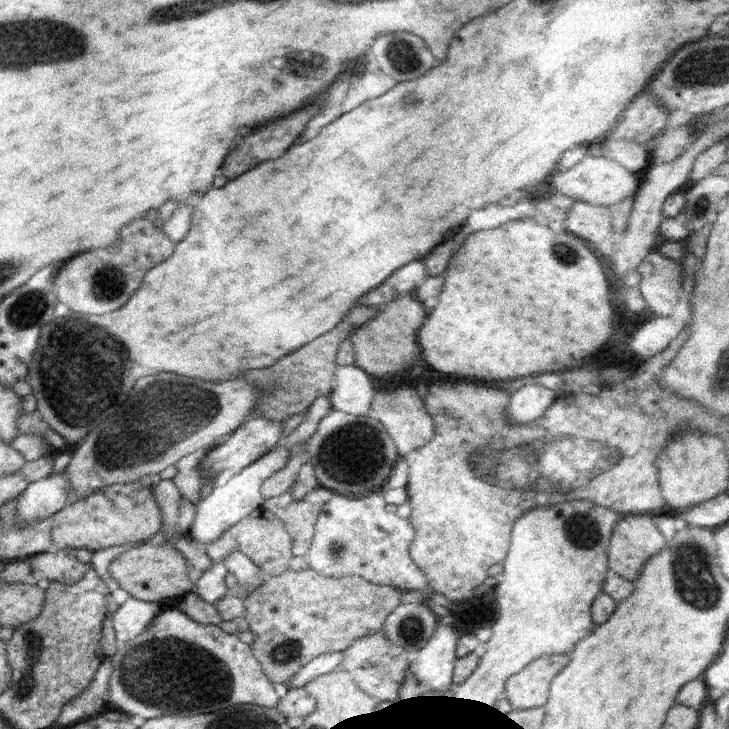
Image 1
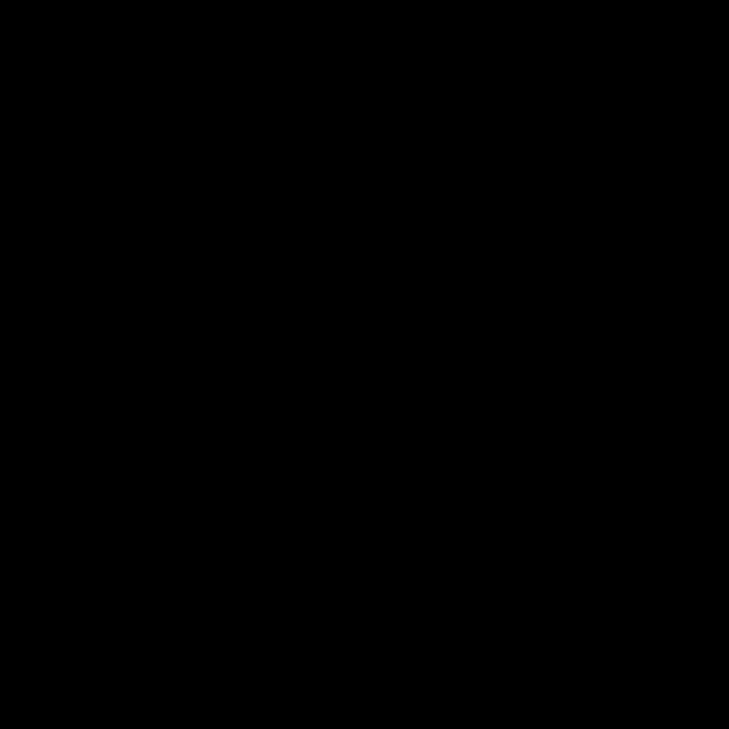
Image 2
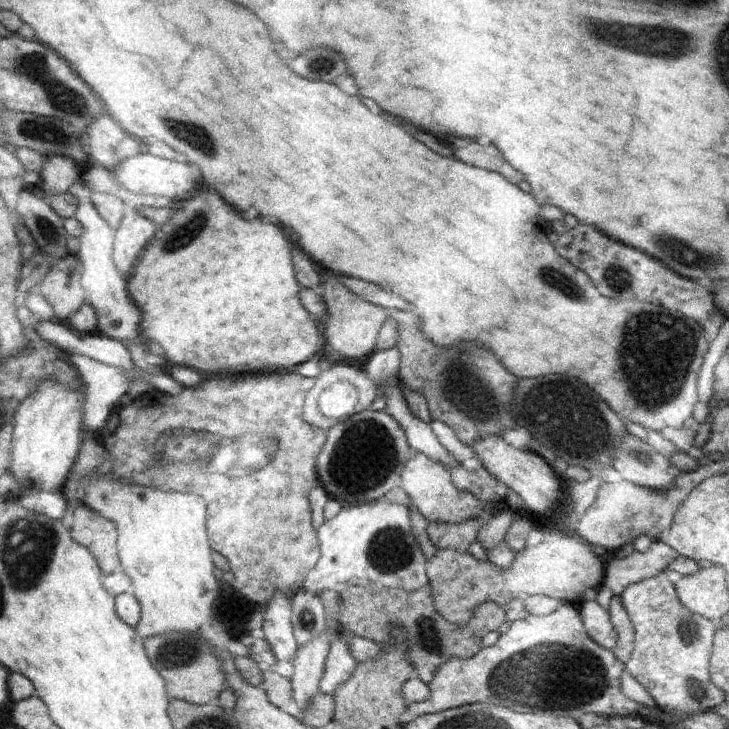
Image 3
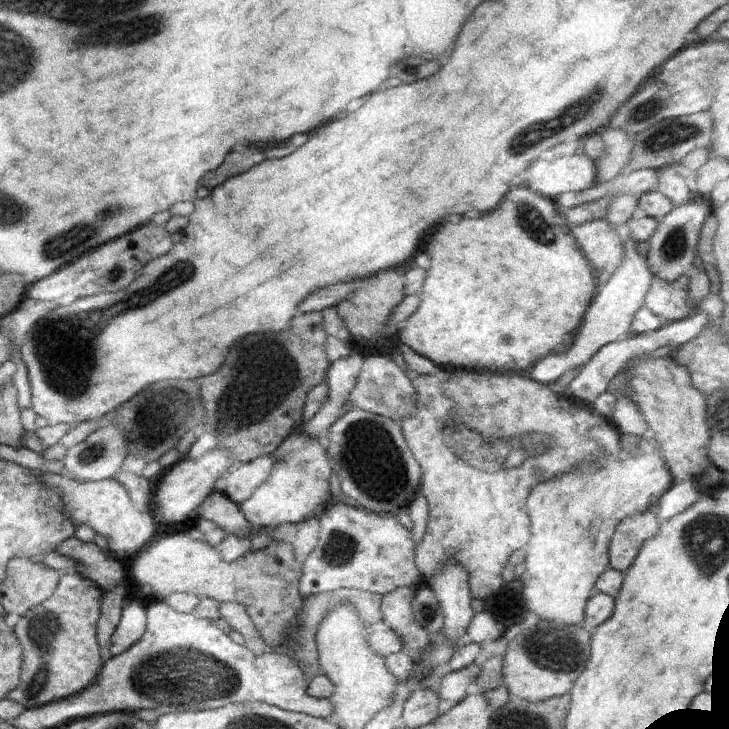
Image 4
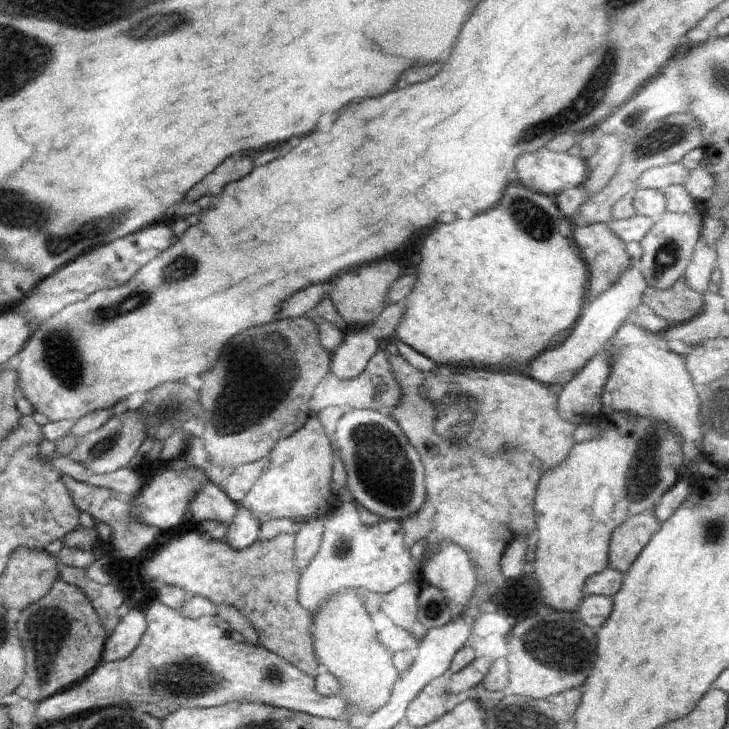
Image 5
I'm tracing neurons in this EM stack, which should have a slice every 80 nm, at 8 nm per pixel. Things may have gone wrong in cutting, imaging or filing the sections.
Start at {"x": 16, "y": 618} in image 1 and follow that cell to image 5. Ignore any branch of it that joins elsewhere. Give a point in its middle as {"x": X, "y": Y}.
{"x": 30, "y": 576}

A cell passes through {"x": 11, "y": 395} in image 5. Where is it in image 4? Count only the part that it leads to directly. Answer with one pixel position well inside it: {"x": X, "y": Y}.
{"x": 1, "y": 424}

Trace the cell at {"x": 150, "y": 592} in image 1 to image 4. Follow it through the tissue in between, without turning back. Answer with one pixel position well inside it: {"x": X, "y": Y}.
{"x": 267, "y": 583}

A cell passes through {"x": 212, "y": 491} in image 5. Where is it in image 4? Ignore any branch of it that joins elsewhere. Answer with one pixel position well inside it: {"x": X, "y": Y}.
{"x": 222, "y": 511}

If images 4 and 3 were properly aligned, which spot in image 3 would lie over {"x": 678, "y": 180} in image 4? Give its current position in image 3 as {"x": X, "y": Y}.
{"x": 50, "y": 180}

